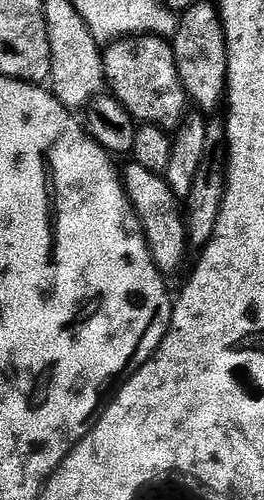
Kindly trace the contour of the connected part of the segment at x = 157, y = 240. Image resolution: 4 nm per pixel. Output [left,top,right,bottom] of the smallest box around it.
[124,163,192,274]

